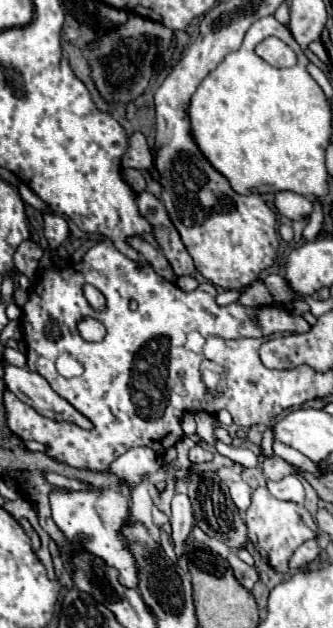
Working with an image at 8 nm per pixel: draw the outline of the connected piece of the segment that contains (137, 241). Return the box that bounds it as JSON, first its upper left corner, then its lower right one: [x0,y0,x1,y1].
[127,236,177,282]

